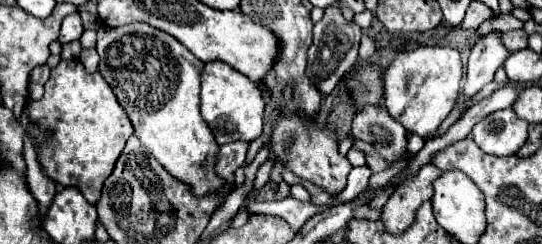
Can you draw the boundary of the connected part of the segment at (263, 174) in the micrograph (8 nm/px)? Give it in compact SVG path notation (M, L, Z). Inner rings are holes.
M269 158L269 160L265 160L265 162L259 166L259 170L257 170L257 178L255 178L255 188L257 188L257 190L269 180L269 174L271 174L273 164L275 164L275 160Z

